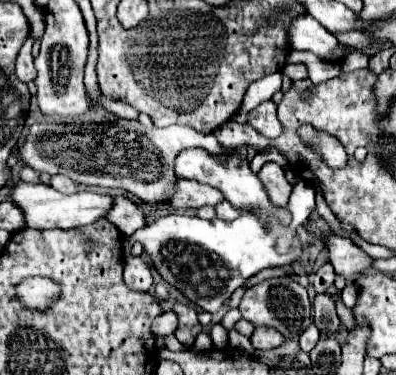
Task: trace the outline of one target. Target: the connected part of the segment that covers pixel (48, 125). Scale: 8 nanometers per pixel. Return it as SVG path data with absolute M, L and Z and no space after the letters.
M111 119L111 121L37 121L31 125L25 143L17 149L19 161L23 161L27 167L35 171L47 171L49 175L61 173L73 179L75 183L81 185L91 185L91 187L109 187L109 189L123 189L133 193L141 203L151 205L153 209L159 209L161 205L169 203L167 199L173 197L175 193L175 183L179 177L175 175L175 159L181 151L201 147L207 149L214 155L221 155L224 148L217 145L217 139L213 133L197 133L189 125L171 125L165 129L159 127L143 127L139 121L127 121L127 119Z

